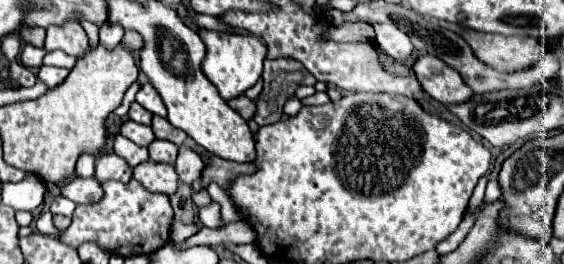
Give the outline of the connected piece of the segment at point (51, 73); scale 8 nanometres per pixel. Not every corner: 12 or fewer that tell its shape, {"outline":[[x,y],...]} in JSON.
{"outline":[[42,66],[38,78],[54,88],[68,76],[68,68]]}

